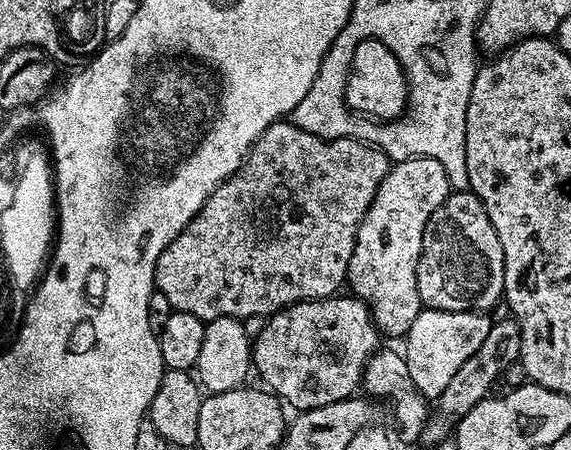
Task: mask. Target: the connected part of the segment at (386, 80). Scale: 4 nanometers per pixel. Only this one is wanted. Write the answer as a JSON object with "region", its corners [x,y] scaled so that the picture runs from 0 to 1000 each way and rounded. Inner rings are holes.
{"region":[[[644,84],[629,98],[629,107],[622,107],[604,198],[604,229],[625,253],[669,271],[685,271],[708,253],[716,231],[716,182],[709,173],[709,153],[678,98]]]}

